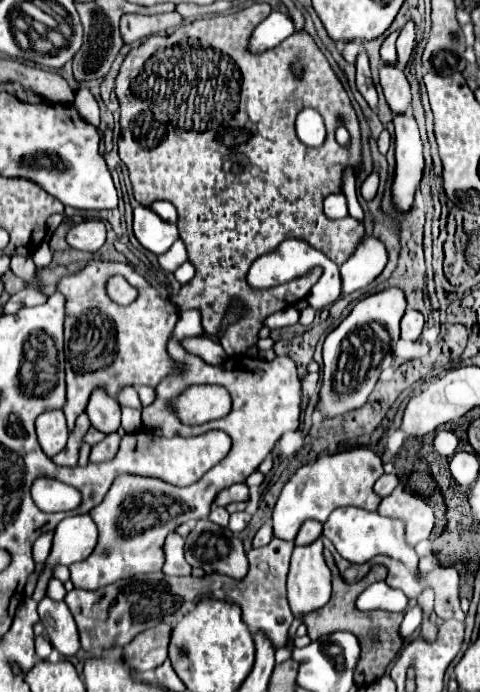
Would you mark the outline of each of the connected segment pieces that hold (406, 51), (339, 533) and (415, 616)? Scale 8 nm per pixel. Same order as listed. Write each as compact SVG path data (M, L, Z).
M407 22L407 26L401 30L401 34L397 38L397 64L401 68L407 66L413 46L415 46L415 28L413 28L413 22Z
M353 506L339 508L323 524L323 536L327 536L333 542L333 546L345 560L353 560L355 564L367 562L377 554L389 554L389 556L395 556L397 560L401 560L413 572L419 572L419 566L417 566L419 558L417 558L417 554L411 554L409 546L405 544L401 520L385 518L377 512L367 512L363 508L353 508Z
M415 606L413 610L409 610L409 612L405 614L405 620L403 620L403 626L401 626L403 636L407 638L415 628L419 628L421 622L423 622L423 610L421 610L419 606Z

